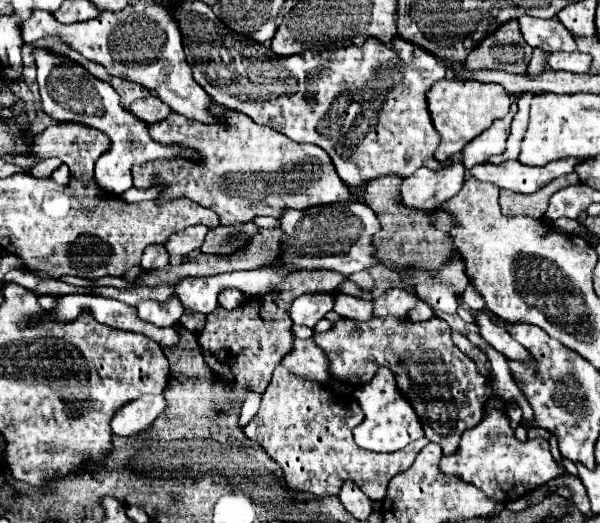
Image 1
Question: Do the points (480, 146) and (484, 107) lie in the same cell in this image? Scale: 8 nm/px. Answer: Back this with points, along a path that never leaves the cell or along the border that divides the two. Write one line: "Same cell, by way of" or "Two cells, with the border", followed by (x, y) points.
Two cells, with the border (461, 153), (475, 137), (478, 137), (489, 129), (491, 125), (494, 125), (497, 119), (502, 119), (509, 113), (513, 99)

